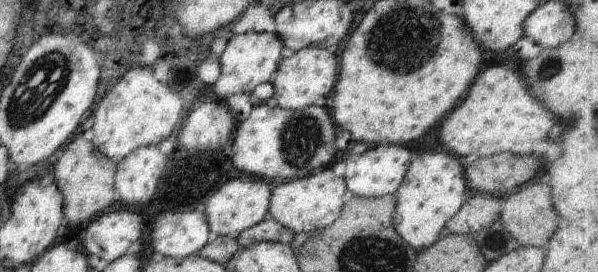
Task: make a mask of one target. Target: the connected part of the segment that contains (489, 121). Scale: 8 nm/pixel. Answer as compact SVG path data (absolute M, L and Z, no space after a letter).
M485 65L477 75L477 81L471 85L465 99L459 105L449 110L449 115L439 125L441 141L448 151L457 158L467 155L489 157L501 152L511 152L515 155L533 153L533 144L543 137L555 141L551 137L555 117L549 113L537 99L527 90L525 82L519 80L513 70L503 65Z

